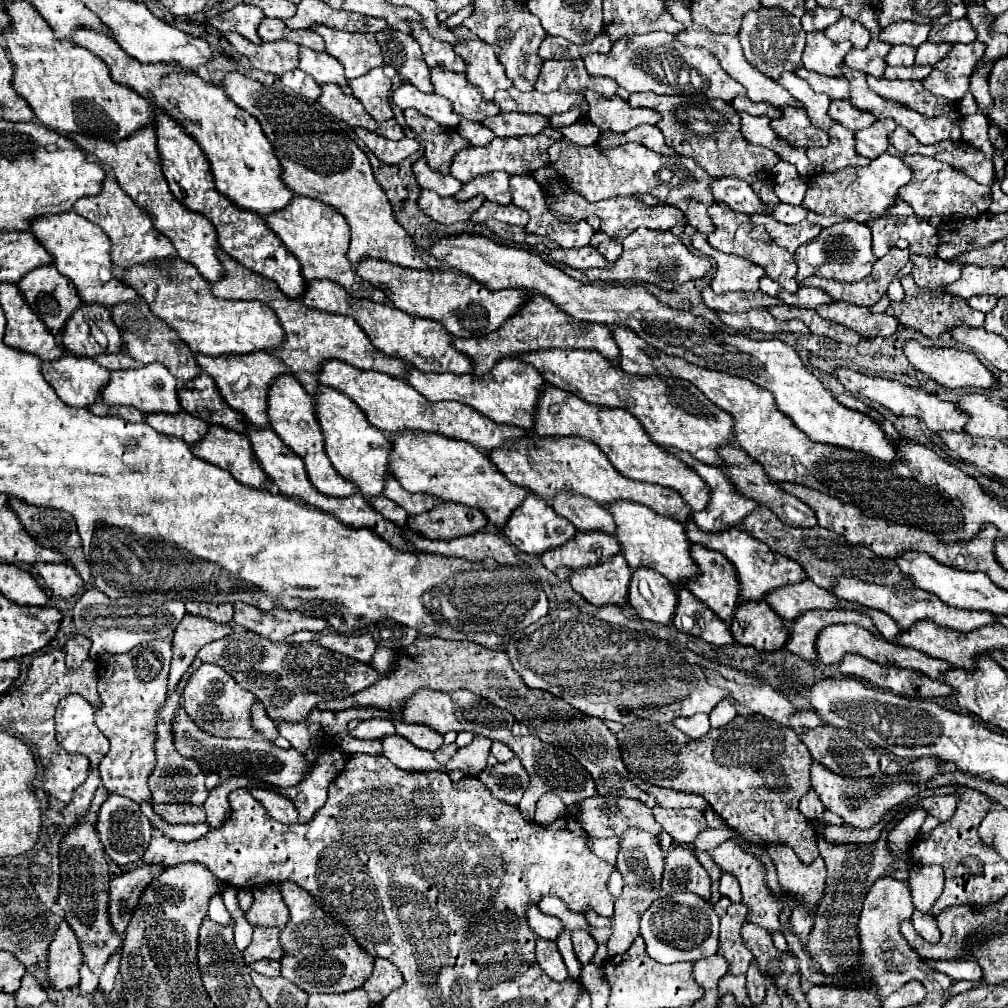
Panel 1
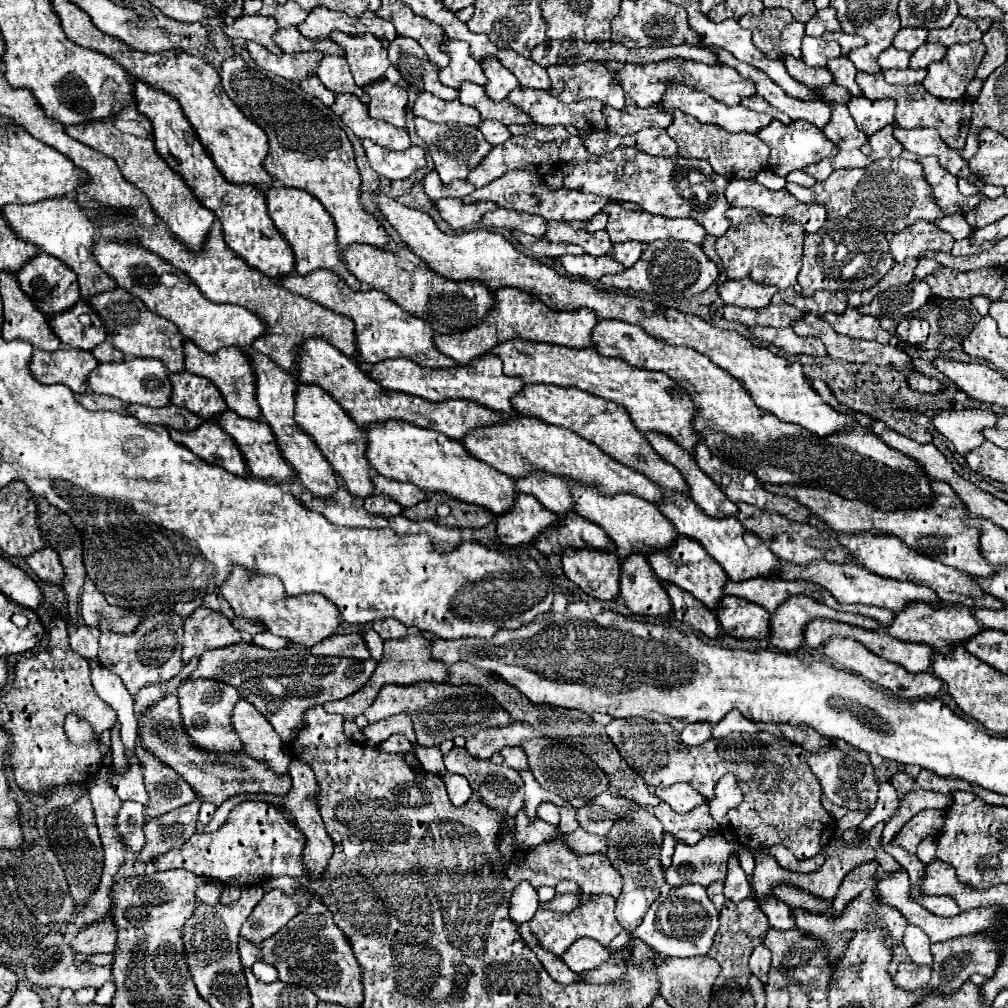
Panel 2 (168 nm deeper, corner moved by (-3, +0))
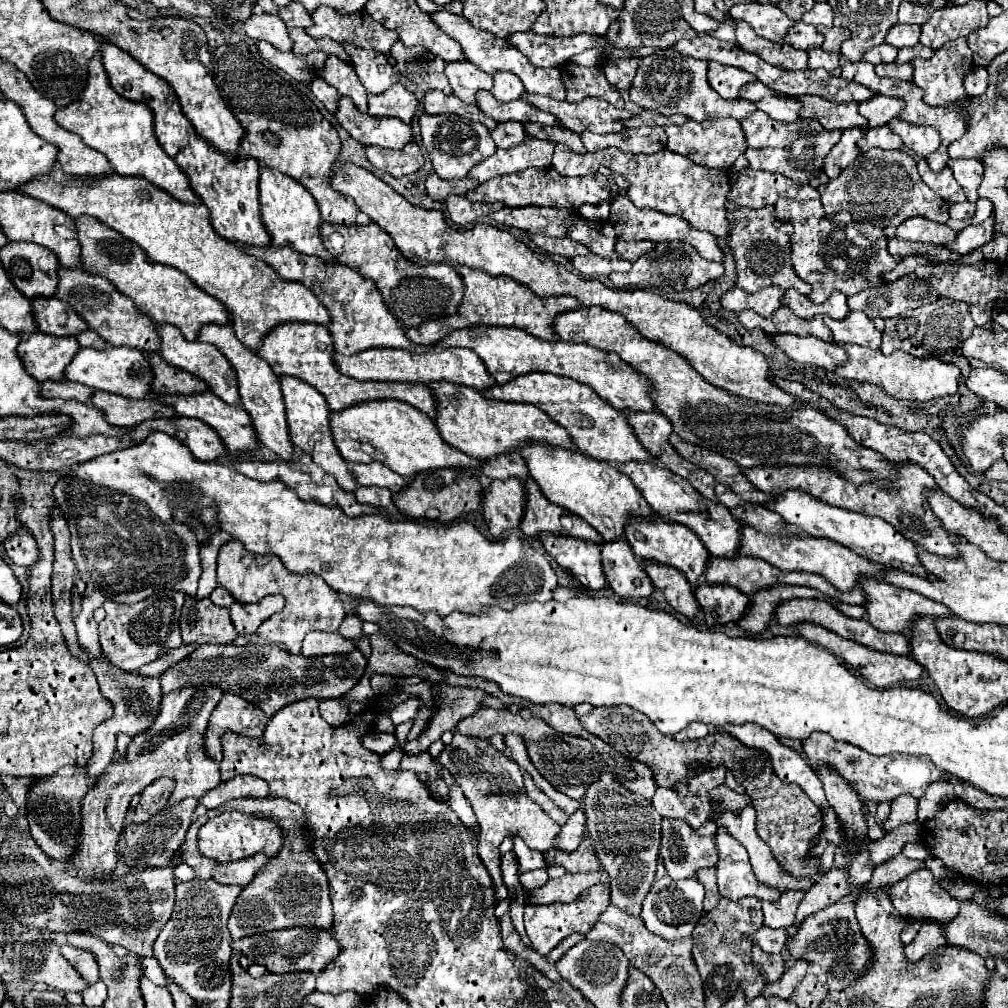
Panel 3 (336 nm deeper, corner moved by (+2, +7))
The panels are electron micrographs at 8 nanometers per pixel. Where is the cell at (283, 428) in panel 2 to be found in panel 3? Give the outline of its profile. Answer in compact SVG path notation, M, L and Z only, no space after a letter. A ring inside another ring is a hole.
M207 324L203 326L203 330L197 334L199 342L207 342L217 346L217 350L229 360L229 364L233 366L233 370L237 372L237 382L239 382L239 398L241 398L241 406L247 410L247 414L251 416L251 424L253 430L257 434L257 440L271 448L275 454L279 454L285 462L289 462L291 452L293 452L293 444L289 440L289 428L285 422L285 404L283 404L283 396L281 396L281 386L279 386L279 378L273 374L271 366L259 358L255 352L251 352L249 348L245 348L233 334L233 326L219 326L219 324Z

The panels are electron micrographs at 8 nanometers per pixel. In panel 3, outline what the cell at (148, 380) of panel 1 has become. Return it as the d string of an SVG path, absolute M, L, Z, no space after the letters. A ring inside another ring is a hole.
M105 346L103 350L93 348L81 348L71 364L65 370L65 380L85 384L93 390L111 392L125 398L145 398L151 390L151 366L147 362L147 356L139 352L137 348L117 348L117 346Z

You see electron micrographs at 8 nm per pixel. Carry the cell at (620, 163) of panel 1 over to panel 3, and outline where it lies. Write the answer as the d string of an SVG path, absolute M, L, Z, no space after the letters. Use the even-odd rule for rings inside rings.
M555 144L553 168L565 176L585 176L595 174L605 166L611 172L621 172L629 180L627 198L637 208L653 208L663 214L677 214L685 218L693 228L711 232L717 238L729 236L729 220L727 220L727 192L729 192L729 176L723 170L711 170L683 158L669 148L663 148L651 156L637 156L631 152L621 152L617 148L605 148L589 154L575 154L563 144Z

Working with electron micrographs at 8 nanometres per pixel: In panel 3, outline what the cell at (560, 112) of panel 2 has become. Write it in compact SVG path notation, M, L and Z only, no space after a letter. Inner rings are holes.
M523 94L523 100L535 104L539 110L555 114L565 128L569 128L571 132L575 132L579 136L585 130L599 132L599 134L625 130L621 120L631 118L631 114L633 114L625 108L617 110L615 106L611 106L609 102L605 102L601 98L585 98L577 104L569 104L569 102L559 102L559 100L547 98L547 96Z

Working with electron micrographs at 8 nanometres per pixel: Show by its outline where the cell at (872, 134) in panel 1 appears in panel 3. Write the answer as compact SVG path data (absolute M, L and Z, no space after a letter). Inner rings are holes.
M889 126L869 128L869 132L857 142L861 152L867 152L871 148L883 148L883 150L899 150L903 146L901 138L889 130Z

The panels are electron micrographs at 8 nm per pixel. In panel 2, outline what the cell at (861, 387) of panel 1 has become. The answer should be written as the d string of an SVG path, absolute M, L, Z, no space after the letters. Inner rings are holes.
M940 409L932 417L934 427L956 447L960 455L966 455L984 441L982 429L996 425L996 415L982 409Z

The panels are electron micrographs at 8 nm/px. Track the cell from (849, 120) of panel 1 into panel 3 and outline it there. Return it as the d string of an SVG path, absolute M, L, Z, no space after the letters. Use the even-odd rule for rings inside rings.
M877 94L875 98L871 98L867 102L861 102L859 104L859 112L869 120L871 128L885 126L893 118L901 116L901 112L903 112L903 100L893 98L893 96Z

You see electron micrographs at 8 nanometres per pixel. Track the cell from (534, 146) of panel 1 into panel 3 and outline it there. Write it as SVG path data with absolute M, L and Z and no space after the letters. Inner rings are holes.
M527 138L523 144L509 148L509 150L497 150L491 158L483 160L479 166L475 166L469 172L469 178L475 178L479 182L487 182L497 176L505 174L515 174L525 168L541 168L551 164L553 156L553 142L547 140L537 140L537 138Z

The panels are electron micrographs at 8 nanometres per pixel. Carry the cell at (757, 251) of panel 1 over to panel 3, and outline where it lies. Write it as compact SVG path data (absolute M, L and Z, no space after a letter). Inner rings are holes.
M727 202L727 210L729 210L729 226L731 226L727 240L735 256L737 286L751 294L767 286L781 286L783 290L795 288L801 294L809 296L811 286L807 286L807 282L803 282L791 266L791 242L789 242L791 224L777 220L773 206L753 210L753 208L741 208L733 202Z

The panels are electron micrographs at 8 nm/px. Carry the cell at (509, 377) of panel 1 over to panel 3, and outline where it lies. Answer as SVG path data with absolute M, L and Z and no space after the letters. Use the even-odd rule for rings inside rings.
M371 348L363 350L353 356L343 356L339 352L333 354L333 362L337 370L341 370L345 376L351 376L355 380L383 380L383 382L455 382L463 386L471 386L475 390L487 390L495 384L495 380L489 376L485 364L479 360L479 356L473 350L465 348L439 348L427 354L413 354L409 350L401 348Z

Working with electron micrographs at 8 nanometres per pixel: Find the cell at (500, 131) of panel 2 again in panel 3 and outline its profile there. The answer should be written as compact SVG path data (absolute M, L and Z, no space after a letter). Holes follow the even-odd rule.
M501 122L491 136L499 148L515 148L527 140L527 132L521 122Z

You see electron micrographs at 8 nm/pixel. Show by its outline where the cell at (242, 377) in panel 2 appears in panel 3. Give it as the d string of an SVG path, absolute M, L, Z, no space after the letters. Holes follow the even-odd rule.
M159 324L157 326L157 332L161 336L161 346L159 346L159 352L161 352L161 358L171 364L171 366L177 366L185 372L191 372L195 374L197 378L205 380L209 390L213 394L217 394L223 402L231 404L231 406L239 406L239 392L237 392L237 374L235 370L229 366L227 358L211 344L201 344L201 342L189 342L183 338L183 334L173 326L173 324Z

